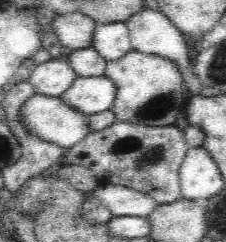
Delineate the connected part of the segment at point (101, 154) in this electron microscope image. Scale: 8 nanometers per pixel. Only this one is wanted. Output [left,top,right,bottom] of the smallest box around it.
[63,119,188,204]

